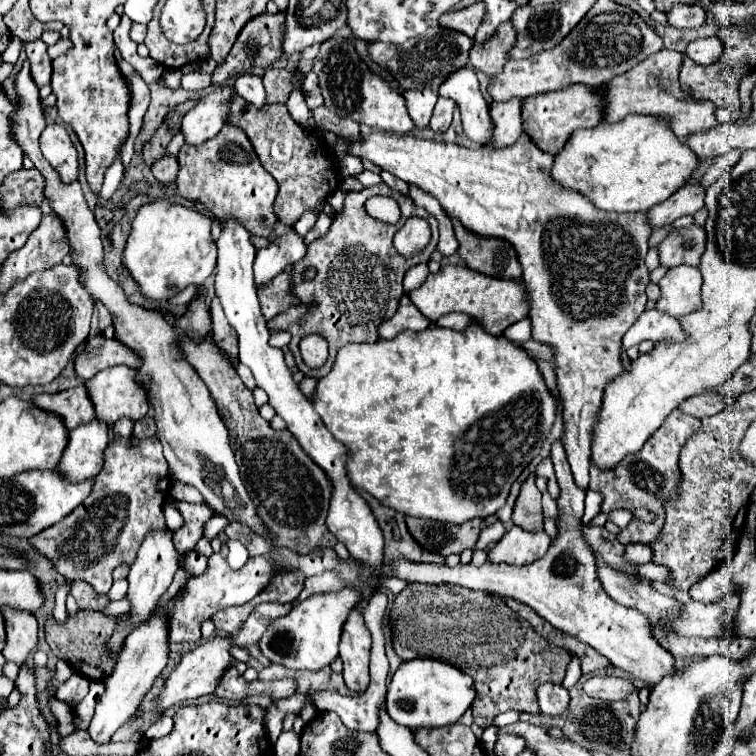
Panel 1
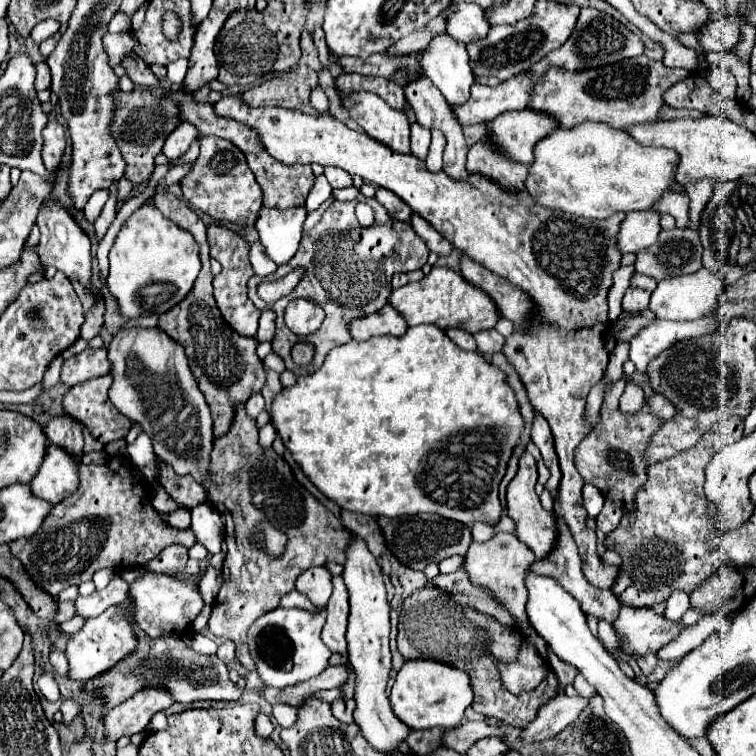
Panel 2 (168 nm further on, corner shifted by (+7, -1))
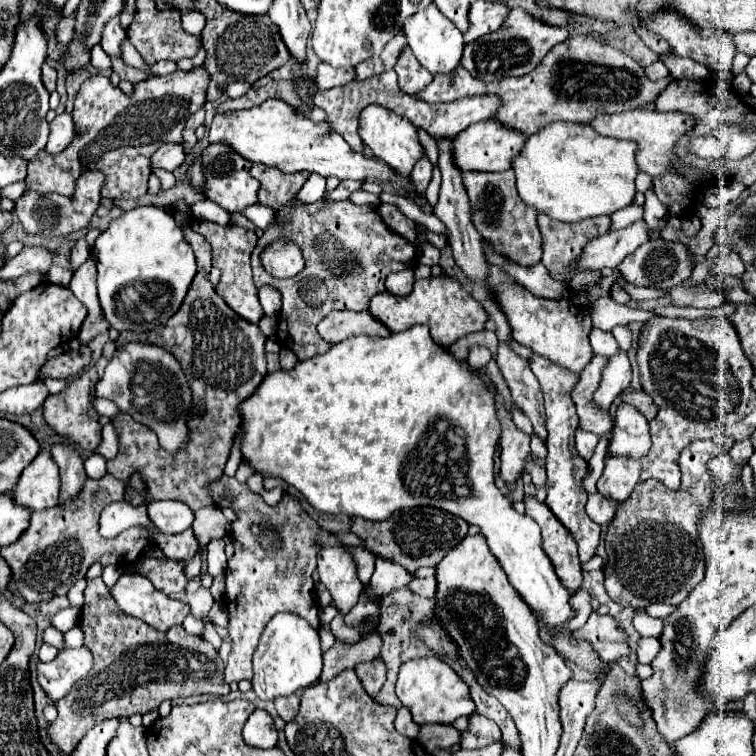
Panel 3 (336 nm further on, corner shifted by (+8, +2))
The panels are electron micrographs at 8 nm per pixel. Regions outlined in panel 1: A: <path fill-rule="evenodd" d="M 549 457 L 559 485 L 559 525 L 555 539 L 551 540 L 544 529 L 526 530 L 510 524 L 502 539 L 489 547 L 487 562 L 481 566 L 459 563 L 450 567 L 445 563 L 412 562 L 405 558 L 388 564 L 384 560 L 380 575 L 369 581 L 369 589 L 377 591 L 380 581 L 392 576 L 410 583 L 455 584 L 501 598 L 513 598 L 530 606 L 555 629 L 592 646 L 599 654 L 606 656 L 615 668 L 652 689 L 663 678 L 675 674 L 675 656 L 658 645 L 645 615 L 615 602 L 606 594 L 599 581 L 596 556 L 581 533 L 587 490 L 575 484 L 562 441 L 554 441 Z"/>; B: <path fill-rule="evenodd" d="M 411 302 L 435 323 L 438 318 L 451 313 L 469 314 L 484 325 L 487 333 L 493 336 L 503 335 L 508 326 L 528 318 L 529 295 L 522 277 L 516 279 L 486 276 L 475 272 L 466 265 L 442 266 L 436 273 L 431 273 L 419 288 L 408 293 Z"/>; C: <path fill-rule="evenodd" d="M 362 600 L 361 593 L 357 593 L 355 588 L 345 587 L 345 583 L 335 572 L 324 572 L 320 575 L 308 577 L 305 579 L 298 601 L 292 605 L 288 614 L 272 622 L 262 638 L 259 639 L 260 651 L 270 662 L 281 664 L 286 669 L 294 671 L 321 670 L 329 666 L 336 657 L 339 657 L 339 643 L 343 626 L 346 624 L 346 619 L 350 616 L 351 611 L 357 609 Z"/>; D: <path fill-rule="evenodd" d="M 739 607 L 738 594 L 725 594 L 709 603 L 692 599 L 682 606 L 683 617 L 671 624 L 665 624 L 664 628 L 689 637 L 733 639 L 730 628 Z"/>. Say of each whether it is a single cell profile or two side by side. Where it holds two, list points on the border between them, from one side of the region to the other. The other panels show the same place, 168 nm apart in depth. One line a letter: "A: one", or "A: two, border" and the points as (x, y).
A: two, border (552, 540), (545, 553), (532, 563), (516, 565), (487, 561)
B: one
C: two, border (344, 587), (328, 592), (313, 593), (298, 601)
D: one

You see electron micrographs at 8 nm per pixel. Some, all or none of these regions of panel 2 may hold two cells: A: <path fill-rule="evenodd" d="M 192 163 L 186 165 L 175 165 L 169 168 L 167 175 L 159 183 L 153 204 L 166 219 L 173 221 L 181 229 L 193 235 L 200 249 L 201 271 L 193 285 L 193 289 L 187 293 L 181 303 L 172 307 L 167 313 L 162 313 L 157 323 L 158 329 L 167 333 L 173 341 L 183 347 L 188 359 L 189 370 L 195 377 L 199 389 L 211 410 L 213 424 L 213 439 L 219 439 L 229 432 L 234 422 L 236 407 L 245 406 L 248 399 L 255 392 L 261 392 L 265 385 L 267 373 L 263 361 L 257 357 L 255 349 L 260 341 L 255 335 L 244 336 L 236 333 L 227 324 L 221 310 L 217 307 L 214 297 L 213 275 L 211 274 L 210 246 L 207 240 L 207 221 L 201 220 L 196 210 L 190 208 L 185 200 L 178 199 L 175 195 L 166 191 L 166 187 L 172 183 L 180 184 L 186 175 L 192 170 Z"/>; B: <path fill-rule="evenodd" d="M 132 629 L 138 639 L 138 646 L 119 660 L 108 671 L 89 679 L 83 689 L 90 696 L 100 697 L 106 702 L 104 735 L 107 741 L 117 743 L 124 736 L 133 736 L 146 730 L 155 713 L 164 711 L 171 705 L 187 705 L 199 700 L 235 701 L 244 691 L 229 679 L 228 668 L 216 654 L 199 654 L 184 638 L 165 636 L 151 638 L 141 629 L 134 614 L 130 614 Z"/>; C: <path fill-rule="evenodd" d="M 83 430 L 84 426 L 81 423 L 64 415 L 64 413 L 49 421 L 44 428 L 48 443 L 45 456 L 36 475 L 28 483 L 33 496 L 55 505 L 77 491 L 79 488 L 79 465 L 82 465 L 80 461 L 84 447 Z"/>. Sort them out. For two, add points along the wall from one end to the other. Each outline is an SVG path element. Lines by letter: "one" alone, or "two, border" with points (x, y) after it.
A: one
B: two, border (174, 702), (163, 688), (148, 687), (137, 690), (123, 702), (113, 707), (108, 713)
C: two, border (48, 446), (51, 444), (60, 446), (80, 460)

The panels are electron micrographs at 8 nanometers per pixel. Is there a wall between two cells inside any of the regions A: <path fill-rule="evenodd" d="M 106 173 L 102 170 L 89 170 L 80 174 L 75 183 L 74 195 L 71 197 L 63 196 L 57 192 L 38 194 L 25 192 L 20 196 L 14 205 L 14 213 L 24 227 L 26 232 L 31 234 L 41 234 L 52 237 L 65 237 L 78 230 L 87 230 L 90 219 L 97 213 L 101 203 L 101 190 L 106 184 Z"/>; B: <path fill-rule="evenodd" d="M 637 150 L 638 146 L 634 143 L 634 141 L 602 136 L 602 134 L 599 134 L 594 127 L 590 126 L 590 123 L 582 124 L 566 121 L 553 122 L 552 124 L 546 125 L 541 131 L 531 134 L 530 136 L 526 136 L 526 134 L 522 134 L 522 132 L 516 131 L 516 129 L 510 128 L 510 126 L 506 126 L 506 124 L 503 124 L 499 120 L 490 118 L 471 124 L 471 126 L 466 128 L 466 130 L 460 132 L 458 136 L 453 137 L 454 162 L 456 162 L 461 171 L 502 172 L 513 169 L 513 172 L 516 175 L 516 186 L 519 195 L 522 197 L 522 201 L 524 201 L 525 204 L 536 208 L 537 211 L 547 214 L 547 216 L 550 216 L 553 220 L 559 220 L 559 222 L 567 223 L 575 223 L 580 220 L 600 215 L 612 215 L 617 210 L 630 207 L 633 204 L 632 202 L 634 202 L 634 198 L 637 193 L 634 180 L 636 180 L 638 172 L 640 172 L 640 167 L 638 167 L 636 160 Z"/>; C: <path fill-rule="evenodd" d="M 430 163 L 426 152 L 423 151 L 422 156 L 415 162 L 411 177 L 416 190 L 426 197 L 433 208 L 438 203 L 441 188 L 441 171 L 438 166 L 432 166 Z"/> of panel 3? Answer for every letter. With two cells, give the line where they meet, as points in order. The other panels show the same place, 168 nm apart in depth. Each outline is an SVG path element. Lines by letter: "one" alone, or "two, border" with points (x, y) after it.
A: one
B: two, border (527, 136), (521, 151), (513, 159), (513, 168)
C: two, border (433, 166), (429, 181), (422, 194)

